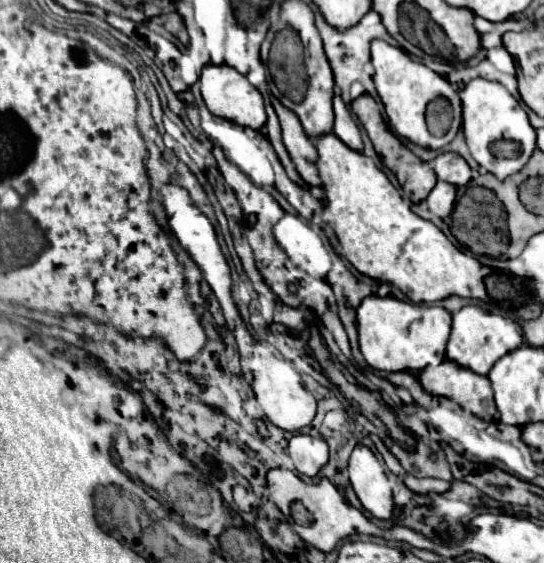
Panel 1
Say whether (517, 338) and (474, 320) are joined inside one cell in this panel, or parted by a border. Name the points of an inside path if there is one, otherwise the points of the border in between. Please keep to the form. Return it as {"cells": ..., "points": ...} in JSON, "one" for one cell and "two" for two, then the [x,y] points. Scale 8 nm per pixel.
{"cells":"one","points":[[495,325]]}

